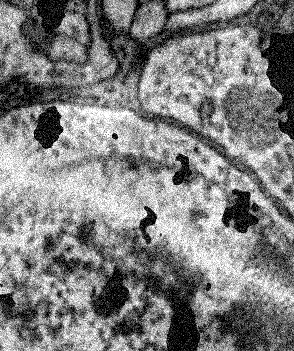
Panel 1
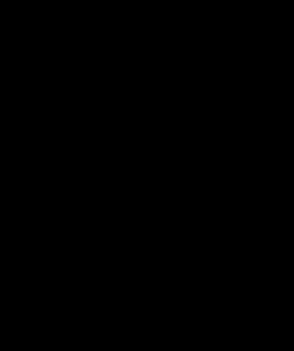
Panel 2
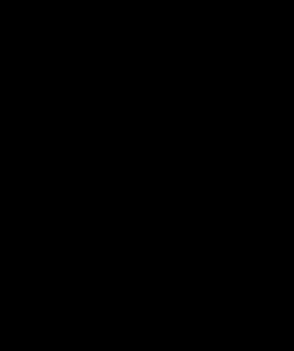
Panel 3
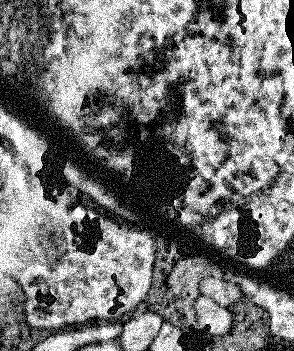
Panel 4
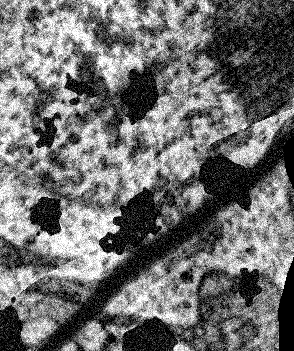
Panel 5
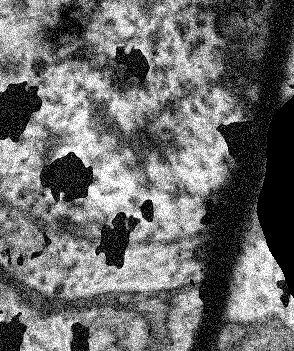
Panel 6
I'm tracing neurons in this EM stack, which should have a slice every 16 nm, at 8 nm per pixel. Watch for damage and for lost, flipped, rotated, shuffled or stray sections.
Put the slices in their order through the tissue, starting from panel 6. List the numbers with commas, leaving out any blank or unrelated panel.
6, 5, 4, 1

